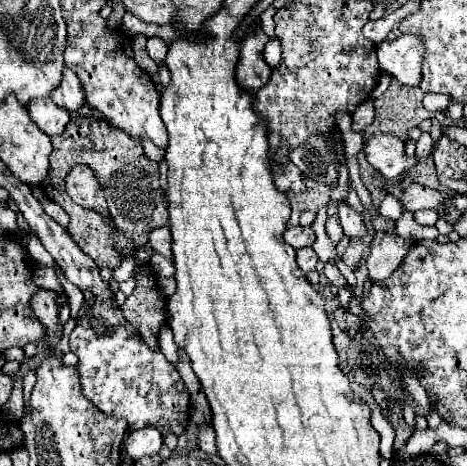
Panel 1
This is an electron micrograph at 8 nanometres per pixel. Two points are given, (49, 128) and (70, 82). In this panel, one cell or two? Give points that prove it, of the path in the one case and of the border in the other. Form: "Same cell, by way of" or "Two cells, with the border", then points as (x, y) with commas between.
Two cells, with the border (51, 98), (57, 105), (59, 105), (60, 108), (63, 108), (64, 110), (70, 112)

